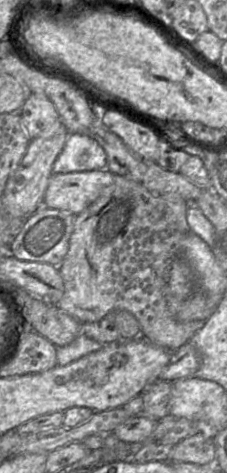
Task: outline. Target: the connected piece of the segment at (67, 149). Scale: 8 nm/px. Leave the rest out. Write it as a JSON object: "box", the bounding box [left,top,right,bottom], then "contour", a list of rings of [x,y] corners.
{"box":[52,134,107,173],"contour":[[[69,134],[56,158],[52,173],[71,173],[107,168],[107,156],[100,144],[89,136]]]}

